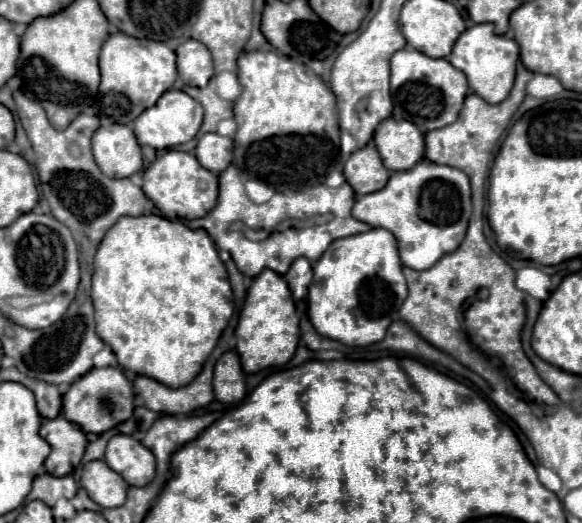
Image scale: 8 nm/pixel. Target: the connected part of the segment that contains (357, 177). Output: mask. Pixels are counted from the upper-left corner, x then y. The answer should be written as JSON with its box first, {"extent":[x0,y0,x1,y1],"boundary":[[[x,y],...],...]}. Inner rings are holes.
{"extent":[344,143,390,195],"boundary":[[[368,143],[350,155],[344,165],[344,177],[356,195],[366,195],[382,189],[390,177],[390,171],[382,165],[376,145]]]}

